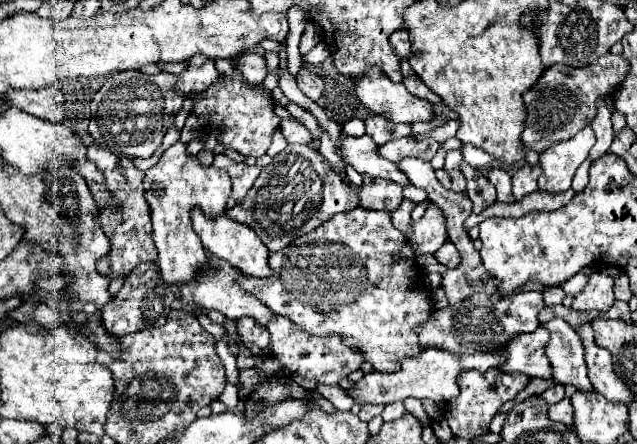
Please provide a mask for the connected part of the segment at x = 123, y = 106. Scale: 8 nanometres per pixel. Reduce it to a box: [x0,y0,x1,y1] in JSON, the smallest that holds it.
[88,70,186,156]

